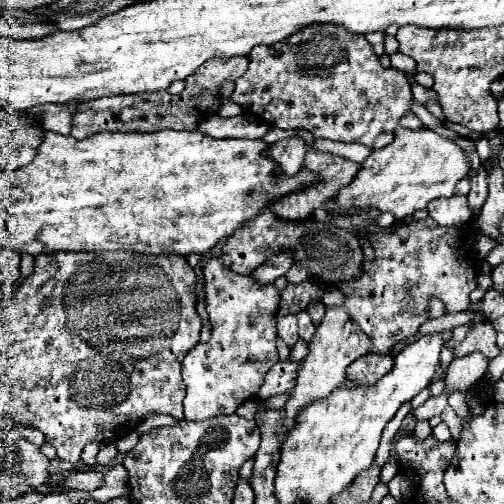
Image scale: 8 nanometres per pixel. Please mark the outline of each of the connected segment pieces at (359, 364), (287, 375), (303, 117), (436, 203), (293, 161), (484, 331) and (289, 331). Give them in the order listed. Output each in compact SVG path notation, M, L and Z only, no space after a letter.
M364 354L346 368L346 376L358 384L364 380L380 380L394 366L392 354Z
M274 364L260 390L256 392L258 398L270 398L276 394L286 394L288 388L292 388L292 380L296 380L296 364Z
M332 24L304 28L300 36L292 36L288 44L276 44L276 48L264 48L264 44L260 44L260 48L252 48L248 60L248 72L234 82L236 88L232 92L232 102L240 104L248 114L254 114L282 130L302 128L312 132L316 138L358 142L376 150L394 140L394 128L400 118L412 112L412 92L406 76L394 68L382 68L364 36L352 36L352 32L344 32L344 28L336 28Z
M450 196L450 198L440 198L432 200L428 204L428 214L440 224L440 226L464 226L472 218L472 212L468 208L466 196Z
M300 136L284 138L270 146L268 156L280 164L280 172L292 176L300 170L306 156L306 142Z
M476 322L466 340L454 348L456 358L468 356L472 352L482 352L488 358L500 354L500 348L496 346L496 330L492 328L490 322Z
M280 316L278 318L278 336L292 348L298 340L298 326L296 316Z

